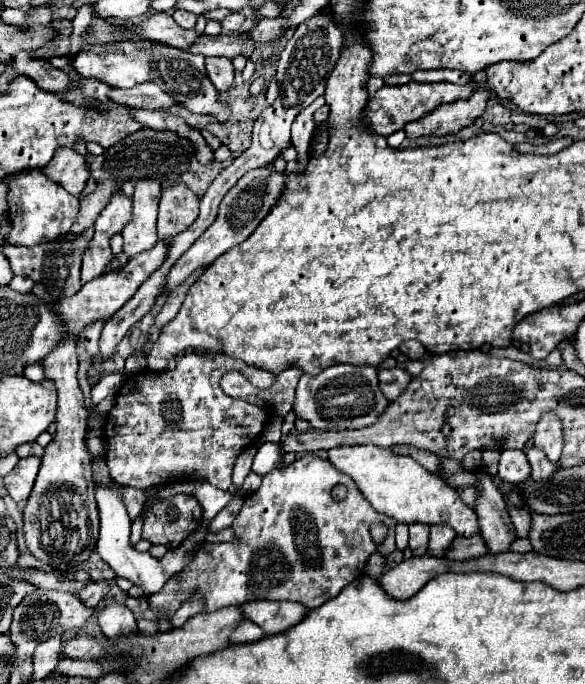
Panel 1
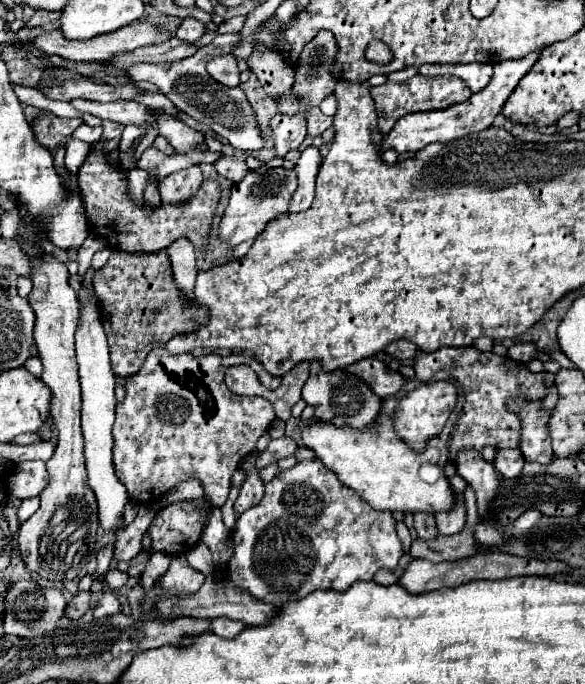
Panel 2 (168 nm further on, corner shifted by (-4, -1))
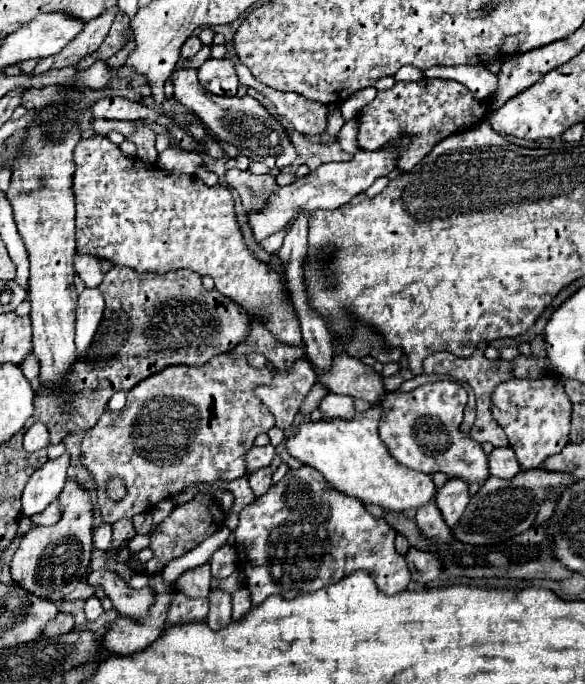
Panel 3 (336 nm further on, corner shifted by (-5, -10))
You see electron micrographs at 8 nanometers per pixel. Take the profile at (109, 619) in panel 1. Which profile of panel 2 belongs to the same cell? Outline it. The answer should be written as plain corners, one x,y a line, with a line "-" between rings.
105,591
103,597
99,599
99,603
95,605
93,615
95,617
111,617
111,615
117,615
117,613
121,613
121,605
119,605
115,593
113,591

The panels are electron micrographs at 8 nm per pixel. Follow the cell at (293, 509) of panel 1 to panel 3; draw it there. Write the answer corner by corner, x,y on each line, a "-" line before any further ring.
310,466
288,470
278,484
248,504
234,534
254,606
272,594
296,598
316,592
354,570
368,570
386,594
398,594
410,582
406,560
394,550
396,532
386,520
374,518
358,498
330,488

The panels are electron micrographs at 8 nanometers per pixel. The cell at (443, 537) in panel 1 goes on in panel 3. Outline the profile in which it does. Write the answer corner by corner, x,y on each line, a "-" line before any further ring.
450,478
442,490
436,492
436,504
446,520
448,526
454,526
458,522
458,518
462,516
466,504
468,504
470,496
468,496
468,484
456,478

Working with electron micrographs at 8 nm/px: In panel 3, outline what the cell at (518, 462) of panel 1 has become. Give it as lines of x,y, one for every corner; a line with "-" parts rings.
510,446
506,448
494,448
488,454
488,470
492,476
502,478
502,480
510,480
520,472
520,464
514,456
514,450

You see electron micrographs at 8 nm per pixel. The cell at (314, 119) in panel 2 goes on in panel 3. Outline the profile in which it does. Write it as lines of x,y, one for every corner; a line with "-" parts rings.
241,62
236,64
236,73
241,84
250,86
250,88
258,90
260,94
264,94
276,106
278,114
284,116
300,134
304,134
308,138
324,134
326,112
328,112
328,108
324,104
314,102
314,100
306,100
304,96
300,96
296,92
278,92
278,90
272,90
272,88
260,84

